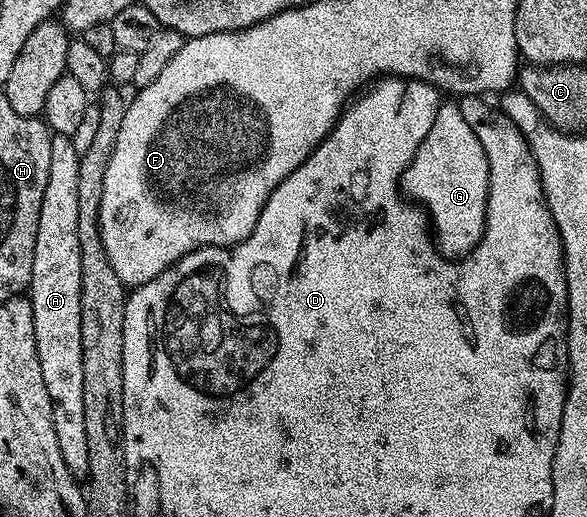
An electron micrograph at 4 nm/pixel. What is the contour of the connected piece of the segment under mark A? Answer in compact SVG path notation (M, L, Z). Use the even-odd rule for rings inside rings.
M52 135L49 146L49 182L45 182L45 198L41 198L41 218L37 226L37 246L33 246L33 274L29 285L29 299L33 306L33 330L37 338L37 358L41 358L41 378L45 378L45 390L49 390L49 402L53 406L53 430L57 430L57 446L61 446L61 458L69 466L72 476L86 477L89 473L89 445L85 442L85 366L81 362L81 246L77 234L77 170L81 153L73 146L70 136Z

